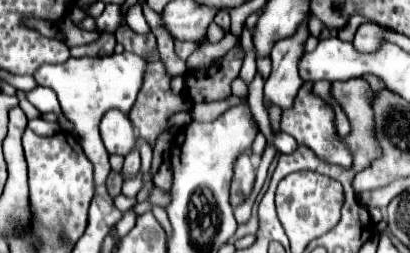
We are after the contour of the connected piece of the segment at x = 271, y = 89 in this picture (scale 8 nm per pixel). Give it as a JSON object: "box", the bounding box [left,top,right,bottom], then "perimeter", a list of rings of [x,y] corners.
{"box":[263,24,309,110],"perimeter":[[[303,24],[291,38],[279,40],[273,46],[271,50],[273,72],[265,82],[265,94],[263,94],[265,110],[269,110],[271,106],[287,108],[293,104],[297,90],[303,84],[297,72],[297,60],[303,54],[303,42],[307,38],[309,38],[307,24]]]}

